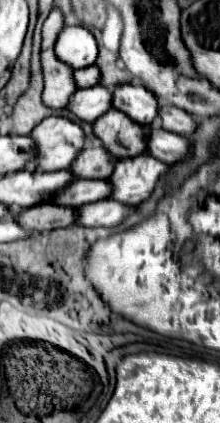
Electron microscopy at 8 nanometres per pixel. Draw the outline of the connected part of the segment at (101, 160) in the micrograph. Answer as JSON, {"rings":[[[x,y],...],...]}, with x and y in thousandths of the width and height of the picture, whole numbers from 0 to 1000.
{"rings":[[[450,343],[377,348],[314,404],[368,423],[486,423],[505,414],[514,381],[523,376],[486,366],[486,357],[468,357],[468,348]]]}

